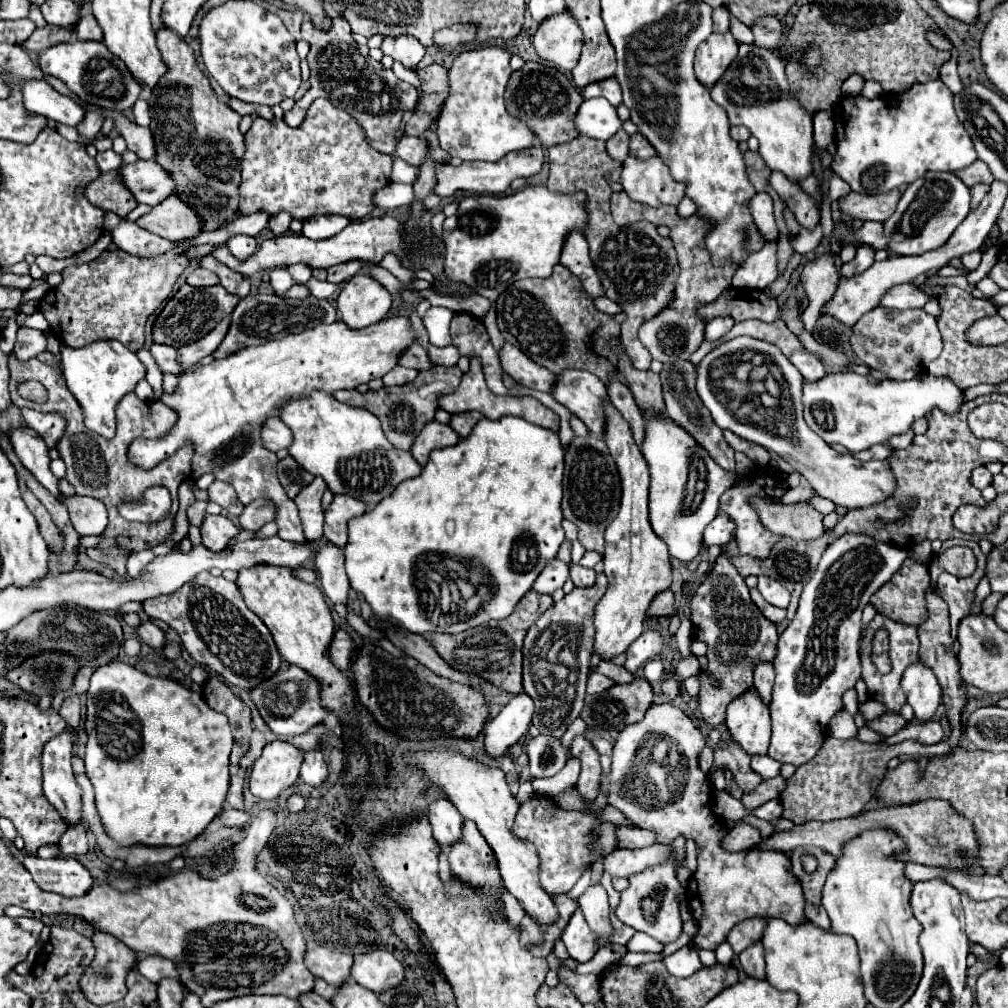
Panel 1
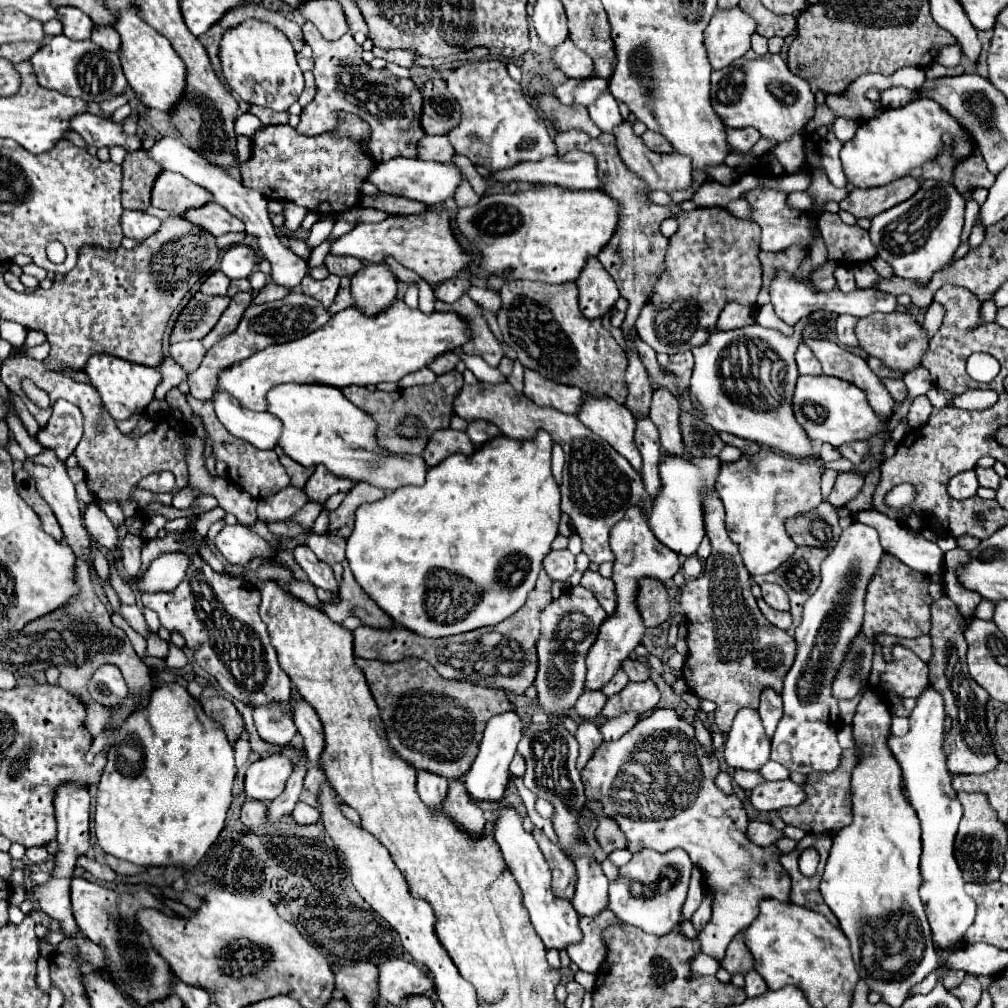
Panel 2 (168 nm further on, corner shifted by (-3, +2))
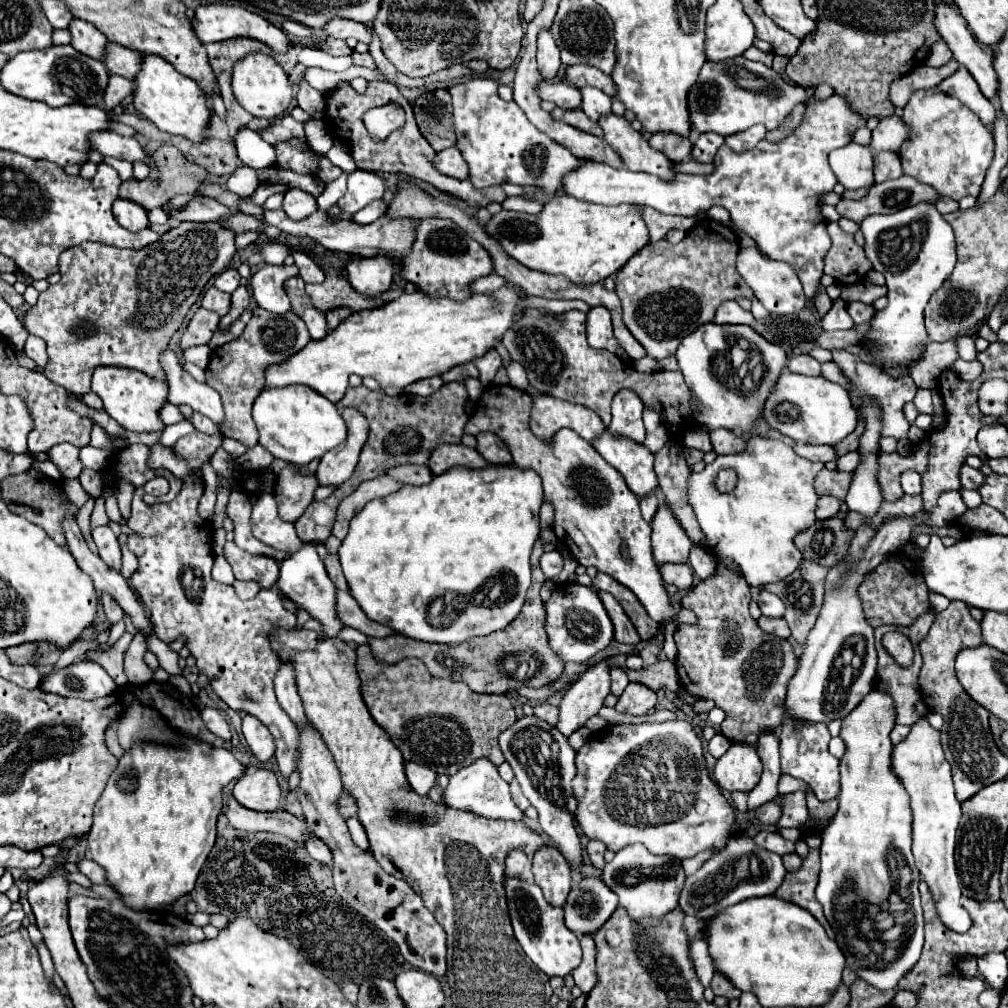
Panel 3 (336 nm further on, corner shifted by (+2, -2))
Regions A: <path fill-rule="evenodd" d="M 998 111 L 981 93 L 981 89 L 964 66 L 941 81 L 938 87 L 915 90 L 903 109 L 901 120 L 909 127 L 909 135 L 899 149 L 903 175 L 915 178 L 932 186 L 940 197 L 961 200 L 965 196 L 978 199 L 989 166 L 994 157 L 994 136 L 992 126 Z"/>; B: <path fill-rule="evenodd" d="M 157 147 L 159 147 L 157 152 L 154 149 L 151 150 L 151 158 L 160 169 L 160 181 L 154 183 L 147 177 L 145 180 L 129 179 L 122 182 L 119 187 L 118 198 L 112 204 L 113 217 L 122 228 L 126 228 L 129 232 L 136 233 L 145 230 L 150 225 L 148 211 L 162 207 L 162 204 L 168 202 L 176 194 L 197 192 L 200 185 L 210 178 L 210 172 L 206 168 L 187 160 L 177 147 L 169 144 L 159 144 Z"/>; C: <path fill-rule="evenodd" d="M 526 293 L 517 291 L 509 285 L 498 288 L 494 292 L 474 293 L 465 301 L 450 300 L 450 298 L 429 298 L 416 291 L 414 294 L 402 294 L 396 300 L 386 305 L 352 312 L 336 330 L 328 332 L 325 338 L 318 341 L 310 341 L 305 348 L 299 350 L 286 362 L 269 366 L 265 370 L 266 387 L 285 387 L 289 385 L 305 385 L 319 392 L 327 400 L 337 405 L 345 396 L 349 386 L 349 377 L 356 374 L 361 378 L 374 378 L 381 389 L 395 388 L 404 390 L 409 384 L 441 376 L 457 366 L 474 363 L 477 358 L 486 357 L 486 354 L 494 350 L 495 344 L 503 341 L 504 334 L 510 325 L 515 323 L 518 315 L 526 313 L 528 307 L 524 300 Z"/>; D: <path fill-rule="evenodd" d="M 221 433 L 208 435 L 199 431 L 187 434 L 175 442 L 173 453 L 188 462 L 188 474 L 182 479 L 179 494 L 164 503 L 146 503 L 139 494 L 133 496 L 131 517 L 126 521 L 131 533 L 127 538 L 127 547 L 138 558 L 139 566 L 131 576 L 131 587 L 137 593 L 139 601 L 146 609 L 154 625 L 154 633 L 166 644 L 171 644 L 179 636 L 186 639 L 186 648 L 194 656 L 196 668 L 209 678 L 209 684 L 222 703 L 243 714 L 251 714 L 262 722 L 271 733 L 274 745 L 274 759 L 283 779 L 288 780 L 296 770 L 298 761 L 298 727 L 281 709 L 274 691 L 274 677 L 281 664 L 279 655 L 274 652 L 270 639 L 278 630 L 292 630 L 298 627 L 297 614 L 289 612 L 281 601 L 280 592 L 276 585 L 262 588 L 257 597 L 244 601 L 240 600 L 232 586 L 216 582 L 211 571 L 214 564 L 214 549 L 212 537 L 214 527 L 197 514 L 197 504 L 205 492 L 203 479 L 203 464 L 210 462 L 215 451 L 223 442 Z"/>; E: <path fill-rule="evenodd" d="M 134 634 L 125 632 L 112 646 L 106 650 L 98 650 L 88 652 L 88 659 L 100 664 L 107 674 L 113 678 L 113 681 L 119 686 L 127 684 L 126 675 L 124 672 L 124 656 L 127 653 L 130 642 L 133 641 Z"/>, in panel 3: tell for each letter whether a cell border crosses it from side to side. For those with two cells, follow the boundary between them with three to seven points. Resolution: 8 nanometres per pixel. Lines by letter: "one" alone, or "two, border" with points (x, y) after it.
A: two, border (938, 86), (941, 90), (964, 103), (991, 129)
B: two, border (118, 197), (131, 198), (148, 210)
C: one
D: one
E: one

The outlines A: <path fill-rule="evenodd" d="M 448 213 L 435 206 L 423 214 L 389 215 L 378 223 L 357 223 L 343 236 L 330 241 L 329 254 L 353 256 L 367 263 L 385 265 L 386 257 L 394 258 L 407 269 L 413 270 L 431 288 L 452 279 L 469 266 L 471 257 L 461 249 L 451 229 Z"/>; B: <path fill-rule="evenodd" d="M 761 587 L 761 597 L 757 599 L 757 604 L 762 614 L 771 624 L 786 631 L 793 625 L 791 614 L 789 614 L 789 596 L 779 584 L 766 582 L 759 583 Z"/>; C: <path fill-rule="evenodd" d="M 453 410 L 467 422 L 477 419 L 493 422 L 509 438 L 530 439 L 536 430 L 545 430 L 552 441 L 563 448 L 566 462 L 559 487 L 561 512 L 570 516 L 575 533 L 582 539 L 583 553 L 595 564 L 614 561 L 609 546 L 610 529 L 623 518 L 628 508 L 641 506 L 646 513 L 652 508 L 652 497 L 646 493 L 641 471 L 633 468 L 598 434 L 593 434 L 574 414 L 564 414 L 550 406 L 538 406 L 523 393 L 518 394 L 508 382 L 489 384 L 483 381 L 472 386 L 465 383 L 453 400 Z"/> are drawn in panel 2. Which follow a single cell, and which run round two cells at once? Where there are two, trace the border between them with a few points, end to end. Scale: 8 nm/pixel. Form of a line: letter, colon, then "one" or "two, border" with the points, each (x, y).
A: one
B: two, border (761, 596), (775, 609), (788, 611)
C: one

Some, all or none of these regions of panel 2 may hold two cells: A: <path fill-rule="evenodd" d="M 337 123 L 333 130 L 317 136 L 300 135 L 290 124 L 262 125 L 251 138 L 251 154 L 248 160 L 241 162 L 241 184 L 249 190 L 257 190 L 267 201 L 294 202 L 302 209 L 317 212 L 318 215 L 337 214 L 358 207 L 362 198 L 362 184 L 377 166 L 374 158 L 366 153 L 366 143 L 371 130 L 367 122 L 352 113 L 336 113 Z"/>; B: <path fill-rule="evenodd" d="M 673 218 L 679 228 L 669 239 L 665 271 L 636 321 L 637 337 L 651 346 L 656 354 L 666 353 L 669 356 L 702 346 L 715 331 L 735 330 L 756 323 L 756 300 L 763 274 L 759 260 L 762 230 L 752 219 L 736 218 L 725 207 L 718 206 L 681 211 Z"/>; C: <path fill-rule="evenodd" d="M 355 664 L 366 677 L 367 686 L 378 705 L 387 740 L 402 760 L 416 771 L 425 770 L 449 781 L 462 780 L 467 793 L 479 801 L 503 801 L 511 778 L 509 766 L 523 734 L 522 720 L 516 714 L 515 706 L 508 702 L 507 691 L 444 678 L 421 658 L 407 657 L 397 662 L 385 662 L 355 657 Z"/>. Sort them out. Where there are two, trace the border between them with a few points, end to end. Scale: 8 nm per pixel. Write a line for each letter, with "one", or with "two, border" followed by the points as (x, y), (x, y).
A: one
B: two, border (755, 306), (730, 301), (717, 317), (717, 330)
C: two, border (514, 710), (497, 713), (485, 724), (477, 753), (462, 779)

